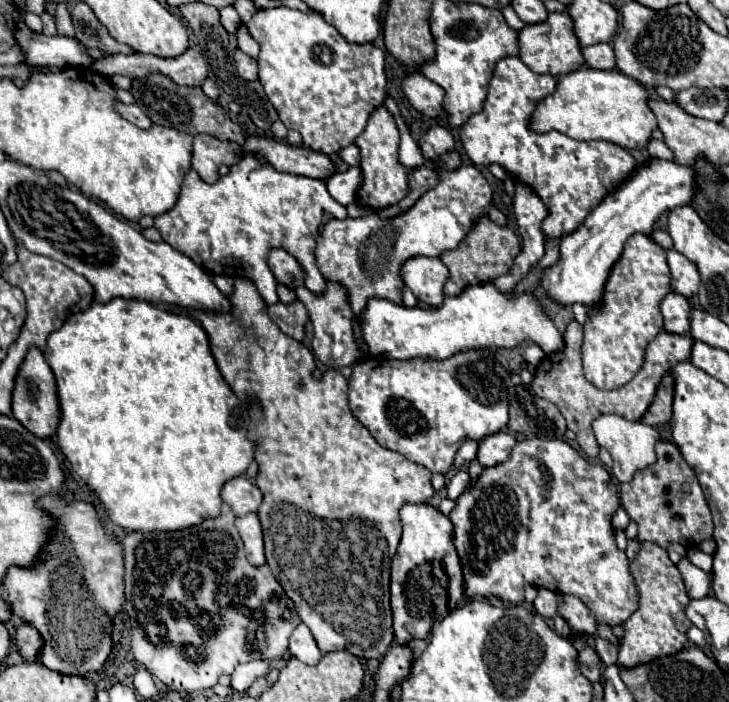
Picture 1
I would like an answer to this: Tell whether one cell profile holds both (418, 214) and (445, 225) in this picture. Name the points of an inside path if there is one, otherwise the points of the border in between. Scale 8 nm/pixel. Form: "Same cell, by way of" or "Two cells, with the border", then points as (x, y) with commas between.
Same cell, by way of (421, 222)

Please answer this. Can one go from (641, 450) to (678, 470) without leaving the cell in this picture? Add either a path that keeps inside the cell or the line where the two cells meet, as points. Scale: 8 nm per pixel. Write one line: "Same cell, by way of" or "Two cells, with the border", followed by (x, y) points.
Two cells, with the border (619, 484), (631, 482), (636, 472), (655, 464), (655, 447), (661, 440)

